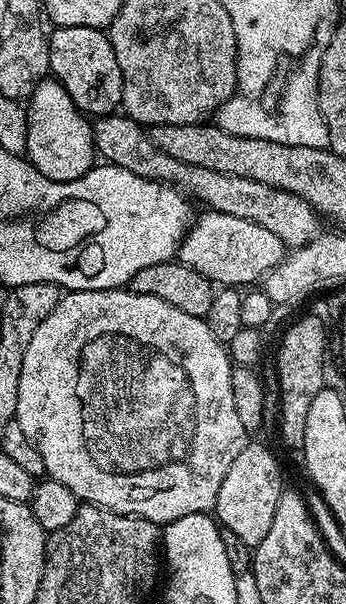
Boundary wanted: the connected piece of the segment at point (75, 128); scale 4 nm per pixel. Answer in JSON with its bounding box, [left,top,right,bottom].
[26,78,95,180]

